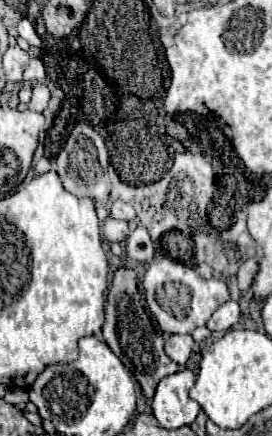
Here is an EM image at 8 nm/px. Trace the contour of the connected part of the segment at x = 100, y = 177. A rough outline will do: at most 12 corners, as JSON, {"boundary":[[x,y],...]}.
{"boundary":[[87,122],[55,162],[67,192],[107,202],[105,140]]}

